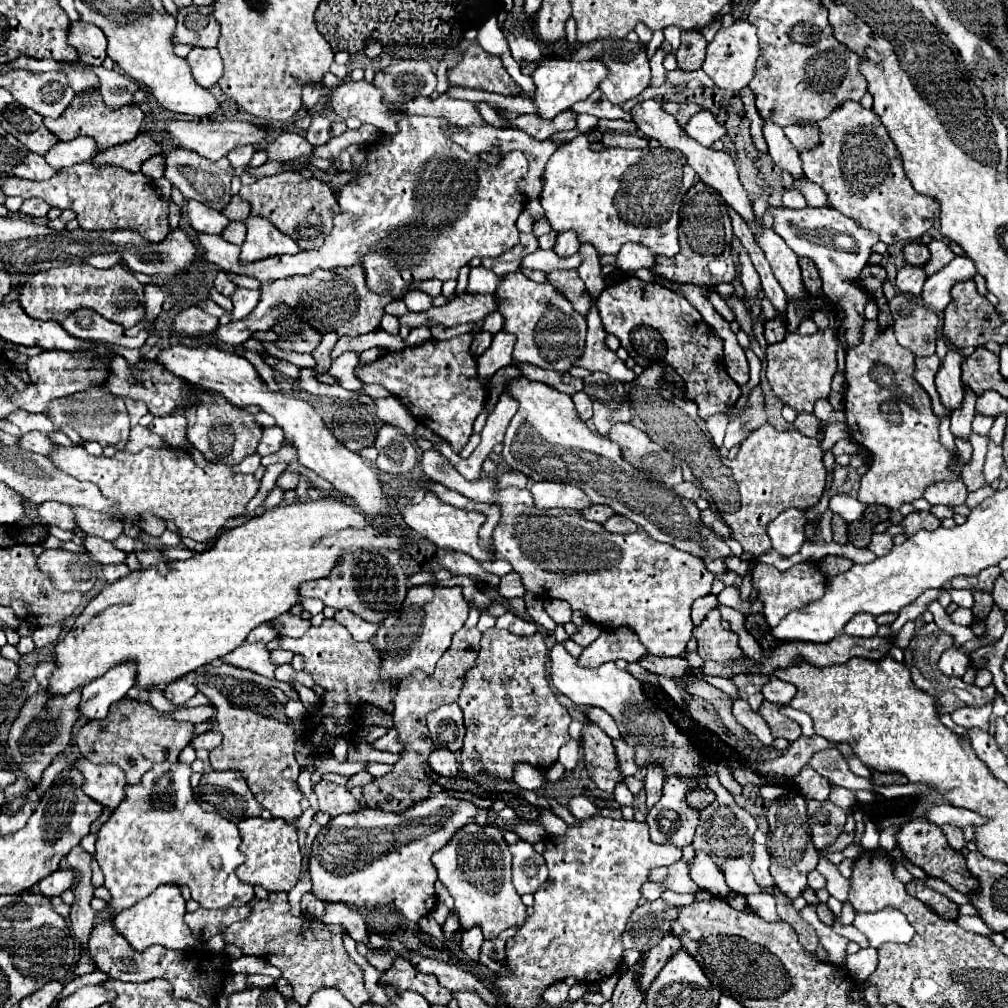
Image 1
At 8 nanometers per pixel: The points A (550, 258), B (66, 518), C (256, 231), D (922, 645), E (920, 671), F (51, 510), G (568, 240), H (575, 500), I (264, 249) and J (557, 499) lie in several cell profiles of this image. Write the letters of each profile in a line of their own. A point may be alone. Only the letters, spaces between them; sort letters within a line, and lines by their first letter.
A
B F
C I
D E
G
H J

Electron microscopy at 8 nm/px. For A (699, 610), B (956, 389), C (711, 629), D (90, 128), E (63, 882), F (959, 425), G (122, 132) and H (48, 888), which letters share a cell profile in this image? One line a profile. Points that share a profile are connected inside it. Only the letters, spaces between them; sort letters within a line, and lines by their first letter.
A
B
C
D G
E H
F

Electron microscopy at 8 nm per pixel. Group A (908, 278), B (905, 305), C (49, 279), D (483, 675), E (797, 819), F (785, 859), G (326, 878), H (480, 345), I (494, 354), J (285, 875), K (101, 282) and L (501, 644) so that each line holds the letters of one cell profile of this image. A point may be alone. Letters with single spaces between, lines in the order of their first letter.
A
B
C K
D L
E F
G
H
I
J

